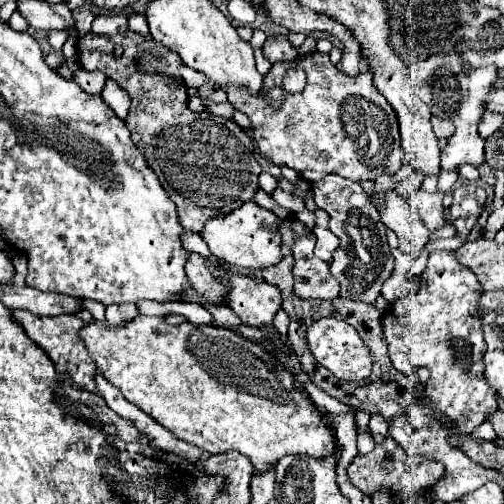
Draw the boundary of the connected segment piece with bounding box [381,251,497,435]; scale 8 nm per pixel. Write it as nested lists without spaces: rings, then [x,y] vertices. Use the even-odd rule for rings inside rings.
[[[435,251],[429,257],[427,269],[421,275],[421,287],[417,293],[403,297],[385,311],[383,315],[383,337],[389,345],[389,359],[395,369],[411,375],[419,367],[427,367],[431,375],[424,387],[426,397],[437,406],[437,411],[443,413],[449,421],[453,421],[459,431],[471,433],[477,425],[481,425],[493,411],[497,411],[497,391],[485,379],[485,363],[483,355],[487,345],[483,343],[483,327],[479,317],[479,297],[483,287],[477,281],[475,273],[457,263],[453,251]],[[439,396],[445,396],[445,401],[439,401]]]

